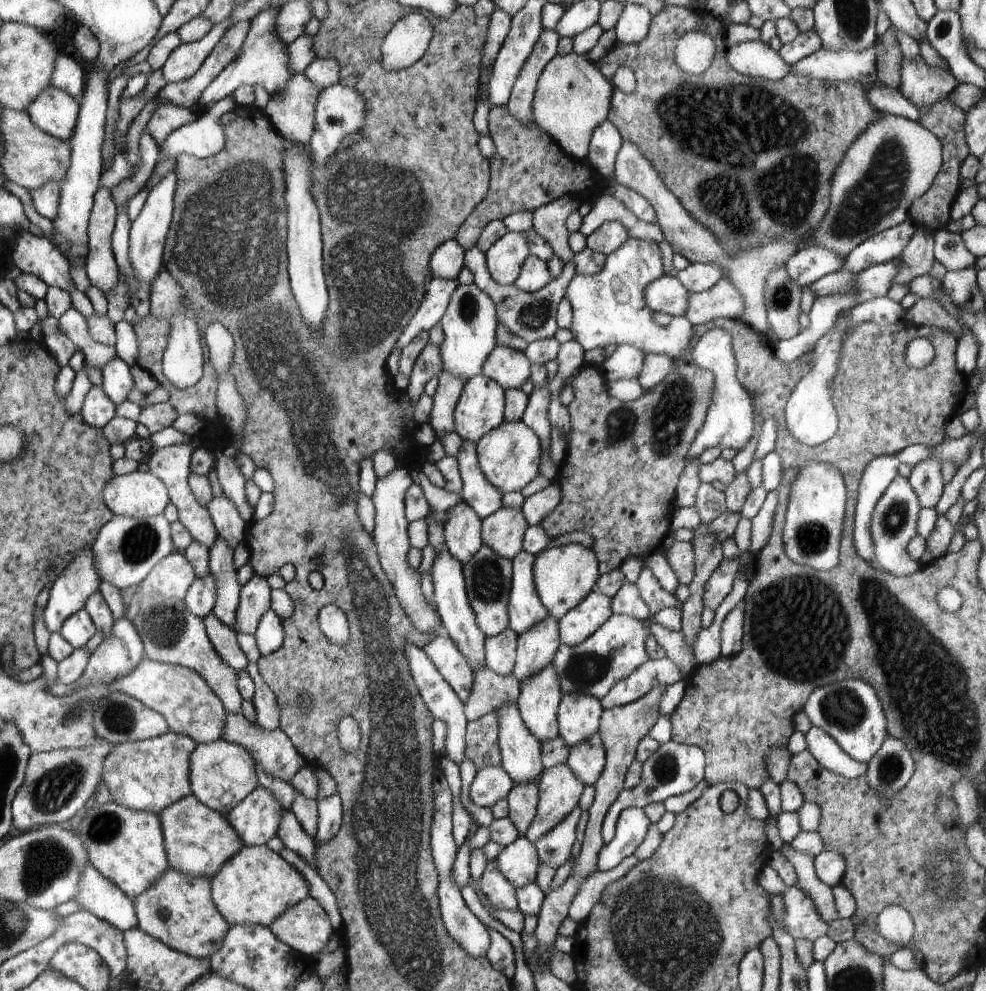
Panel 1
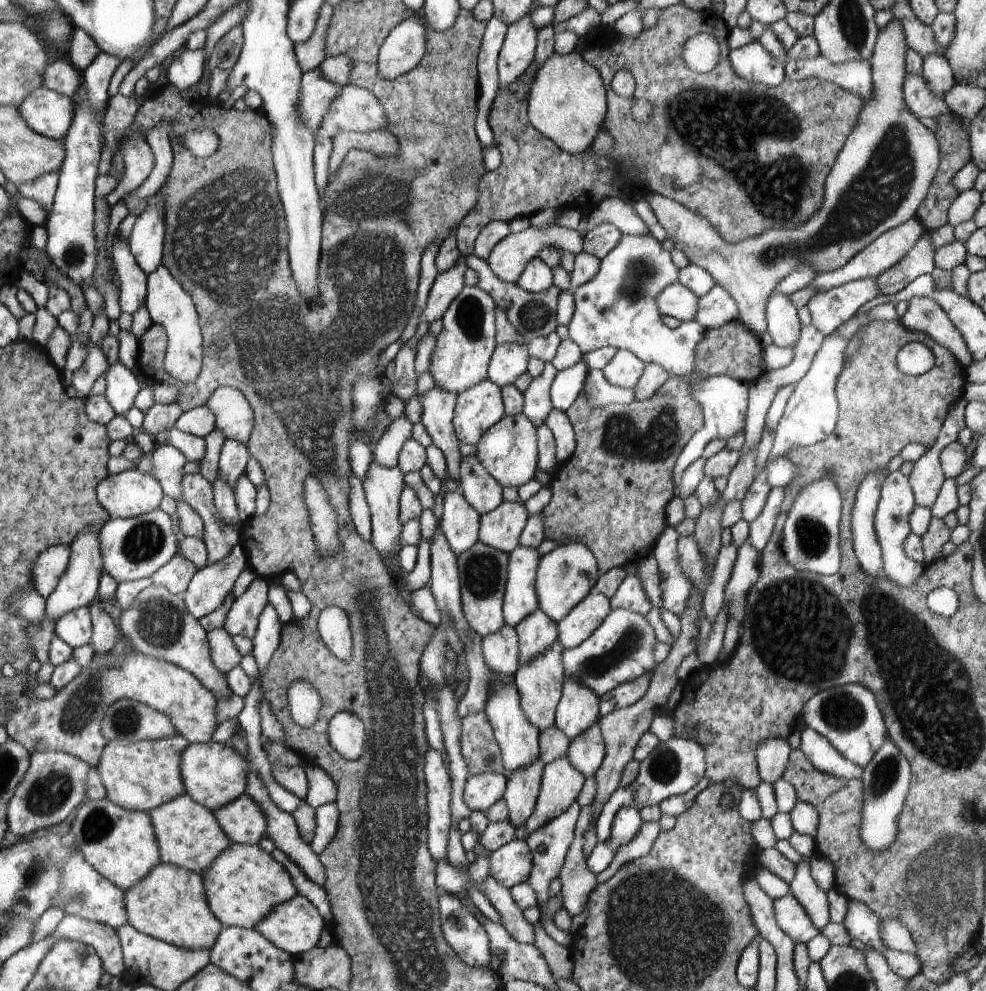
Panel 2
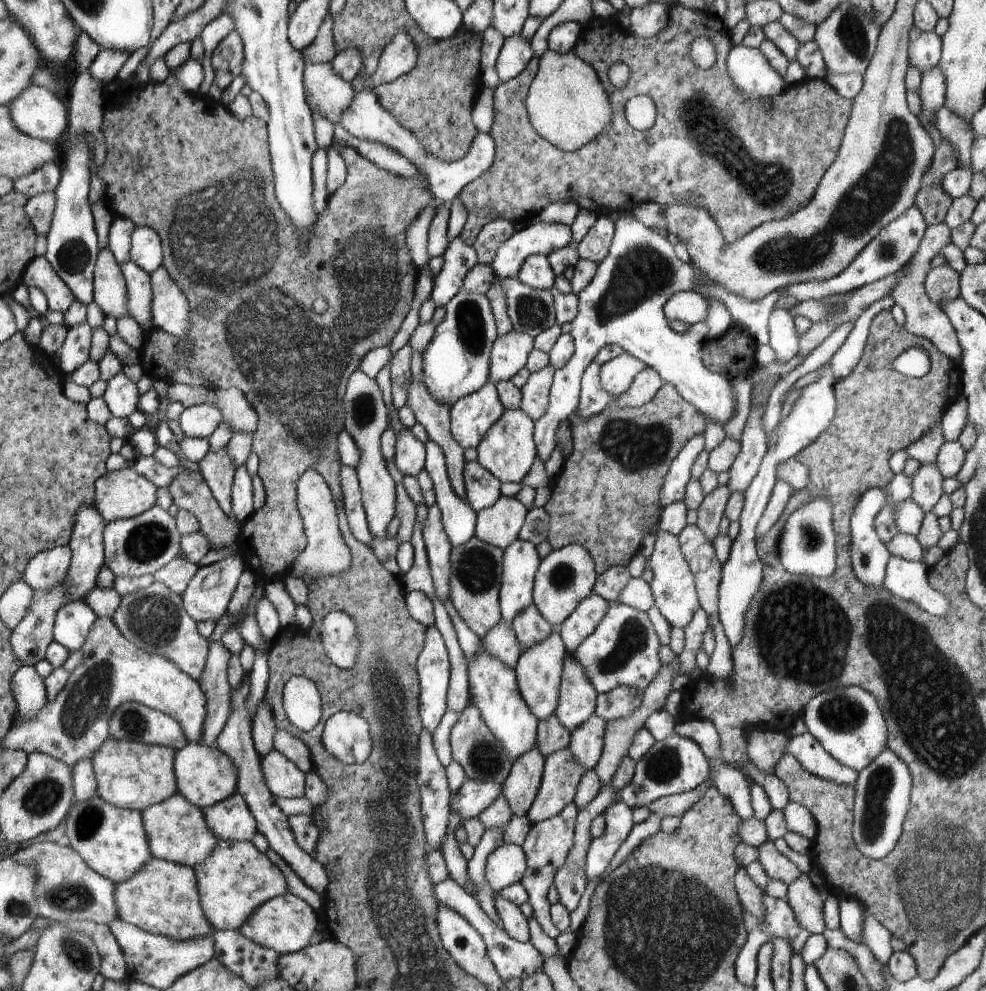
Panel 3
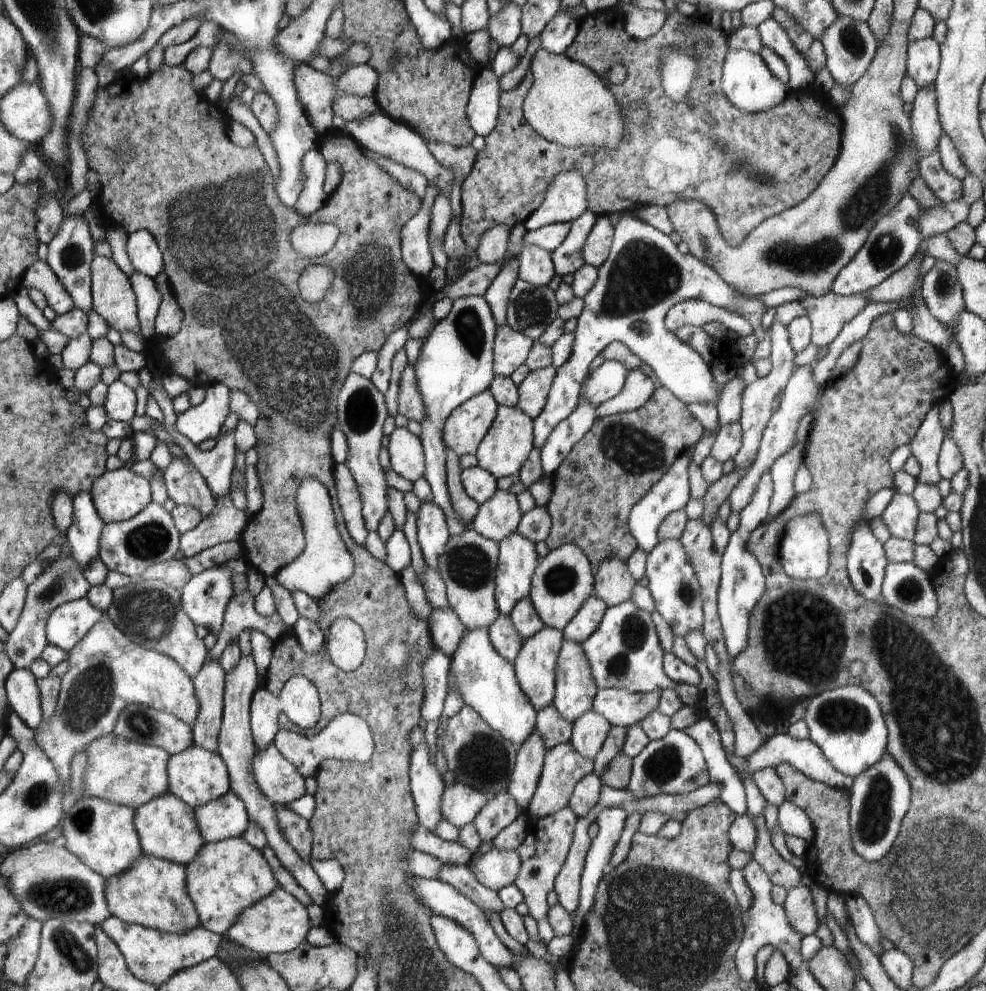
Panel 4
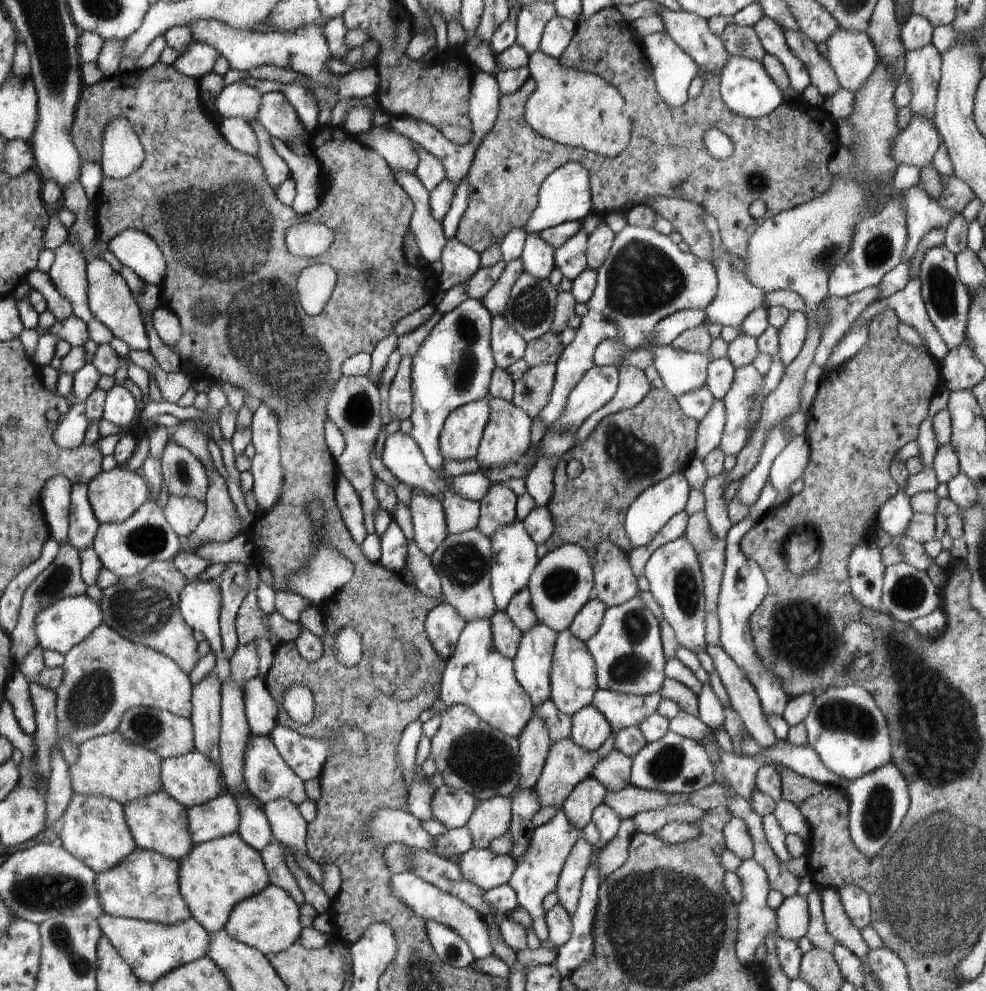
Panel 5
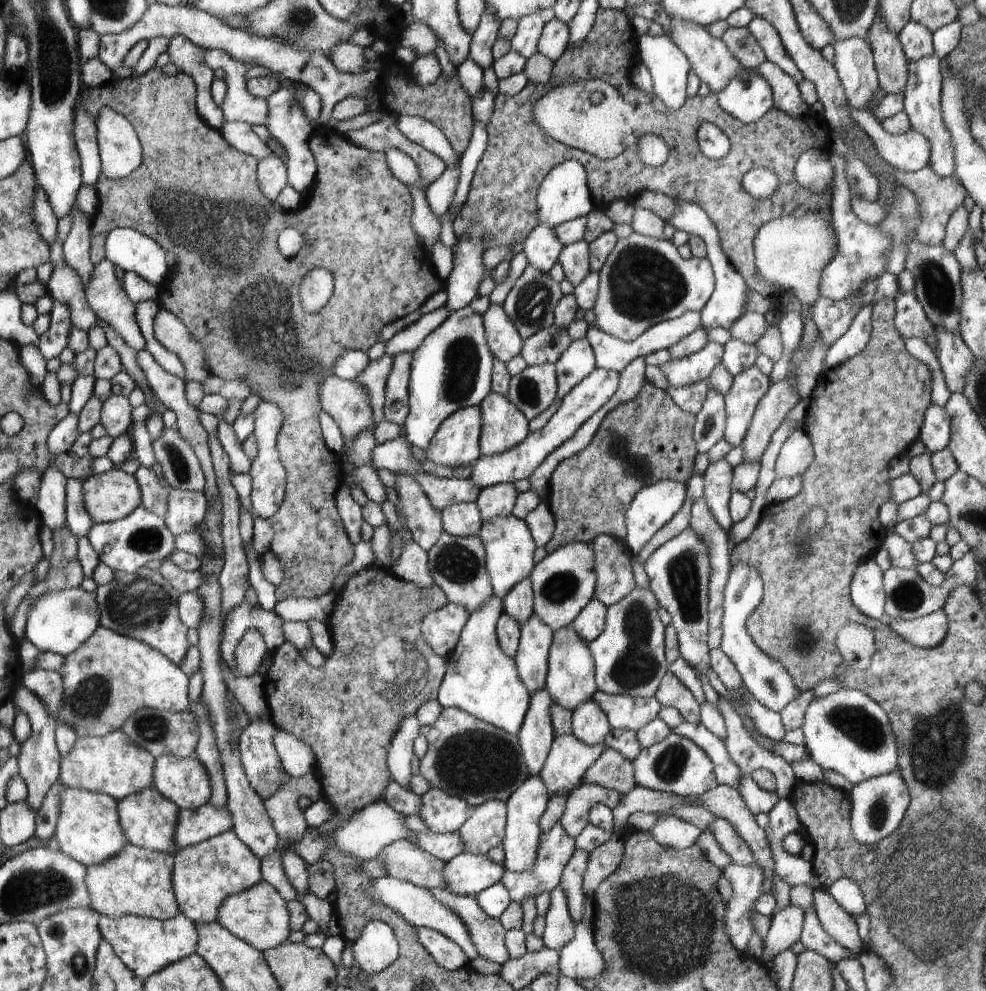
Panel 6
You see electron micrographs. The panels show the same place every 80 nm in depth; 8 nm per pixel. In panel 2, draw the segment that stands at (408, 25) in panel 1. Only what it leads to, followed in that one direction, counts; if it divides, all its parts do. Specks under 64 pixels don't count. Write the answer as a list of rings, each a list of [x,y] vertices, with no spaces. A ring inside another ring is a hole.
[[[416,15],[403,20],[392,29],[377,56],[378,76],[381,79],[393,81],[420,64],[426,52],[426,30],[422,18]]]

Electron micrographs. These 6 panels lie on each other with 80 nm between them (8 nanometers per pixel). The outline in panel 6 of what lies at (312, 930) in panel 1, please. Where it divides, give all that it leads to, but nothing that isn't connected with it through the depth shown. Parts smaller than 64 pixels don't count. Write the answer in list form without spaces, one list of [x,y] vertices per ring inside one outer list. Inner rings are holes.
[[[262,880],[238,894],[227,896],[219,906],[217,921],[232,936],[263,953],[265,950],[282,946],[288,938],[291,932],[288,914],[287,902],[272,885]]]

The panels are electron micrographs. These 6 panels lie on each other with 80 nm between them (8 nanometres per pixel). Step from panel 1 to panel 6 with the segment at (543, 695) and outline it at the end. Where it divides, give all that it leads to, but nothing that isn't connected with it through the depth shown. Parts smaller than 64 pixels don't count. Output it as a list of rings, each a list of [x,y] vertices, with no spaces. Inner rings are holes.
[[[534,613],[528,617],[528,620],[519,624],[519,629],[519,645],[513,659],[515,660],[520,680],[524,683],[524,686],[527,686],[528,692],[531,695],[535,690],[545,688],[549,646],[552,642],[554,631]]]

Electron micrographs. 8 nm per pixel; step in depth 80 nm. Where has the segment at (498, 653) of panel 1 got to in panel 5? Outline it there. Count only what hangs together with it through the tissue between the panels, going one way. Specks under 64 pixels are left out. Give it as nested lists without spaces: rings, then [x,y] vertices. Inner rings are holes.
[[[498,611],[490,619],[493,643],[496,650],[511,661],[516,656],[517,648],[523,632],[513,623],[513,620],[504,612]]]

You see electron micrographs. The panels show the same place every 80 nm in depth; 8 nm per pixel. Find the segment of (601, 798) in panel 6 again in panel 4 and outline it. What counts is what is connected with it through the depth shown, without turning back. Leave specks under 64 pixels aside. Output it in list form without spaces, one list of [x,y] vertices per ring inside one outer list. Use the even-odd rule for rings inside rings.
[[[594,772],[576,783],[567,806],[578,819],[585,817],[596,806],[602,787],[600,777]]]

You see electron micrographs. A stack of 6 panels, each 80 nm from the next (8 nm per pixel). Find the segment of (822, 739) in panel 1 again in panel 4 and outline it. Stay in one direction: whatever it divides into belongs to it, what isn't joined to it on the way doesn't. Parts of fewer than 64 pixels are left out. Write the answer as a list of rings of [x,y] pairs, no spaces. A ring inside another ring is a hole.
[[[776,734],[772,738],[769,738],[763,745],[760,745],[760,748],[756,750],[754,754],[751,754],[745,759],[744,767],[736,768],[736,766],[732,765],[732,768],[734,768],[734,771],[740,776],[741,781],[743,782],[745,799],[747,800],[747,809],[750,816],[759,817],[762,815],[766,802],[762,793],[758,790],[757,784],[752,780],[752,774],[766,767],[776,768],[778,765],[784,763],[794,767],[813,781],[818,781],[819,783],[824,783],[837,789],[848,790],[850,786],[852,786],[854,780],[851,776],[838,772],[838,770],[826,760],[826,757],[822,754],[820,748],[818,748],[818,746],[816,746],[816,744],[814,744],[809,738],[805,740],[797,740],[790,737],[788,734]]]

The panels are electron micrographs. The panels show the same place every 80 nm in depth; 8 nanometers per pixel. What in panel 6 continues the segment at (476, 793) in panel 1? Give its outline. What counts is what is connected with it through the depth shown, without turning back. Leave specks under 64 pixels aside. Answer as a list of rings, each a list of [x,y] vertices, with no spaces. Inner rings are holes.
[[[428,789],[420,800],[421,809],[417,815],[432,833],[456,833],[471,809],[464,799],[450,796],[439,789]]]

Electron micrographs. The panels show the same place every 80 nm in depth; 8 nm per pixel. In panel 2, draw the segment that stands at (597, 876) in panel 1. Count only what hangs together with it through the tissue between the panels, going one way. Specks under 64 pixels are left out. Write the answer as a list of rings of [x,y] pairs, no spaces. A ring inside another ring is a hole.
[[[593,806],[580,807],[575,839],[570,845],[564,864],[558,873],[561,882],[561,906],[570,913],[572,918],[582,912],[592,889],[598,886],[597,873],[593,873],[587,867],[587,858],[583,851],[585,834],[592,822]]]

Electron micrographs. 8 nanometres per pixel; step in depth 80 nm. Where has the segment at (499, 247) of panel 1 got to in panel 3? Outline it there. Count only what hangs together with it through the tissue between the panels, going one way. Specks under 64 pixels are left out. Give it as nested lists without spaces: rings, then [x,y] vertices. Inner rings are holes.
[[[528,224],[500,245],[491,264],[495,276],[501,279],[516,277],[528,256],[534,253],[549,255],[569,245],[571,240],[571,227],[565,224]]]

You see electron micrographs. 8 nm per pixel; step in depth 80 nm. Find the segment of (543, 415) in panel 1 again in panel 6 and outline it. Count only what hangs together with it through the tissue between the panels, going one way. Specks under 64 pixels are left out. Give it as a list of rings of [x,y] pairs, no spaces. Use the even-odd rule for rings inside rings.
[[[554,363],[527,365],[511,377],[507,397],[531,421],[553,403],[557,386]]]

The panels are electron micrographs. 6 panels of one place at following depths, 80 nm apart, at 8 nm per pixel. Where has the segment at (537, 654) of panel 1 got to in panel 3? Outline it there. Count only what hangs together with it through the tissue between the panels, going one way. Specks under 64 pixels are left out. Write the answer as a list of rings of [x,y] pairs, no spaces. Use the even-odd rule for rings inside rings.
[[[534,603],[516,614],[512,624],[517,639],[521,642],[522,651],[544,640],[555,629],[540,614]]]

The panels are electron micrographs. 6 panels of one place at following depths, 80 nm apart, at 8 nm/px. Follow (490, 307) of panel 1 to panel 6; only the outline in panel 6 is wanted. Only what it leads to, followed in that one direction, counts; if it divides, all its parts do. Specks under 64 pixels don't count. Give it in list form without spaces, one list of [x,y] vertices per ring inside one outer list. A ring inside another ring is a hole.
[[[469,306],[453,313],[433,330],[422,344],[413,352],[409,374],[409,413],[405,418],[404,438],[409,444],[427,449],[433,434],[452,413],[466,407],[478,407],[491,390],[491,374],[494,356],[487,345],[481,314],[475,313]]]

